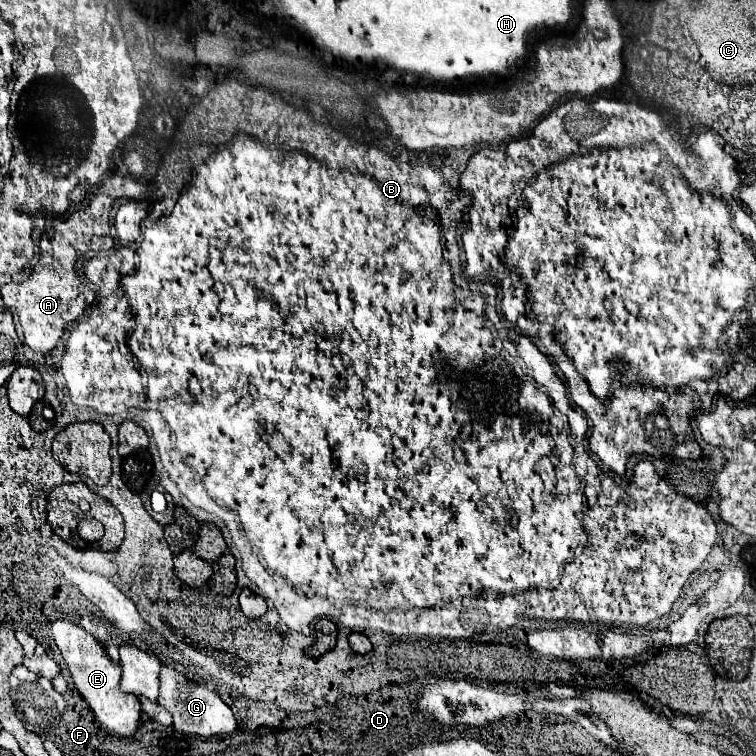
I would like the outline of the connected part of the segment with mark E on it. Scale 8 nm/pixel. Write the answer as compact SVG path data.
M59 619L51 625L53 631L53 639L67 663L67 669L71 671L73 683L79 691L79 695L89 703L91 711L95 713L95 717L113 733L121 735L121 737L129 737L137 731L139 727L139 719L141 719L141 703L135 695L123 693L119 689L119 681L121 681L121 667L117 663L113 663L103 645L87 631L83 631L81 627Z

